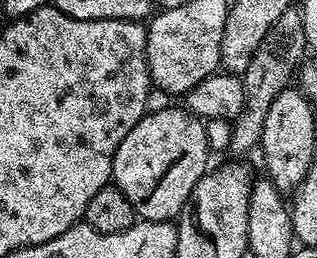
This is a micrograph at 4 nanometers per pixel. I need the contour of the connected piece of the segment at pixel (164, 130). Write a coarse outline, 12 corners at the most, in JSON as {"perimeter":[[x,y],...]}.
{"perimeter":[[158,109],[116,147],[112,181],[173,222],[211,160],[206,121]]}

